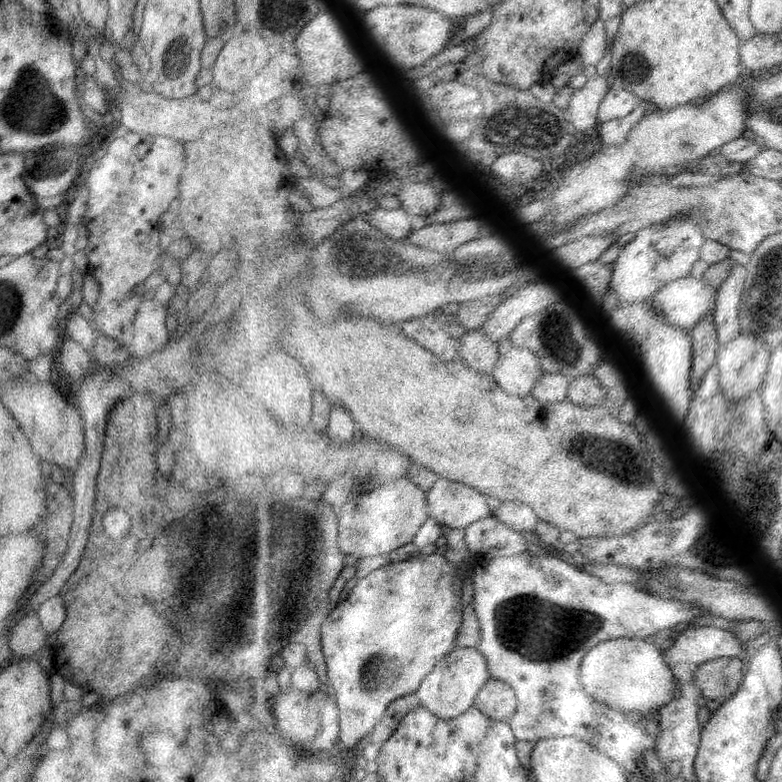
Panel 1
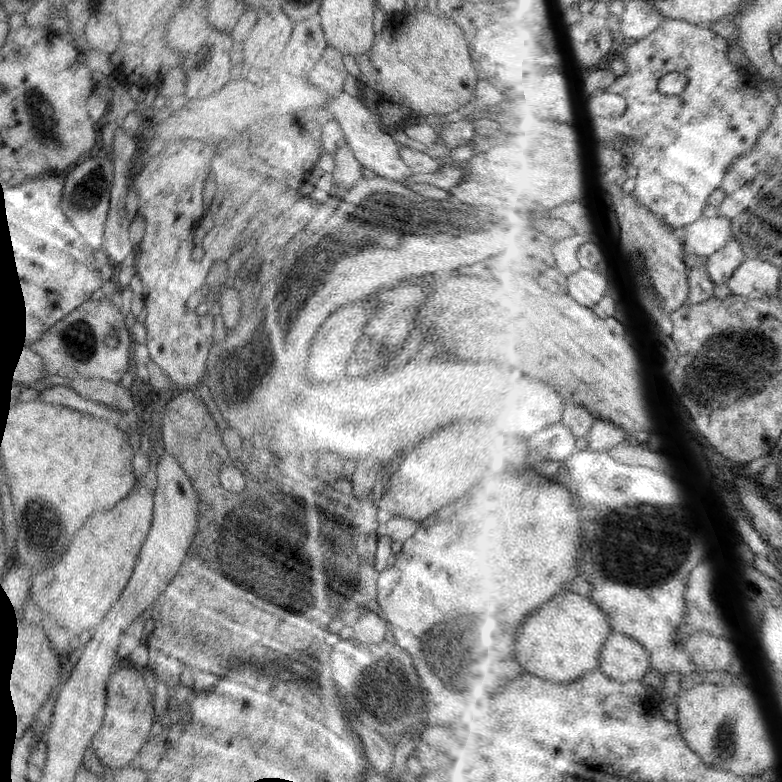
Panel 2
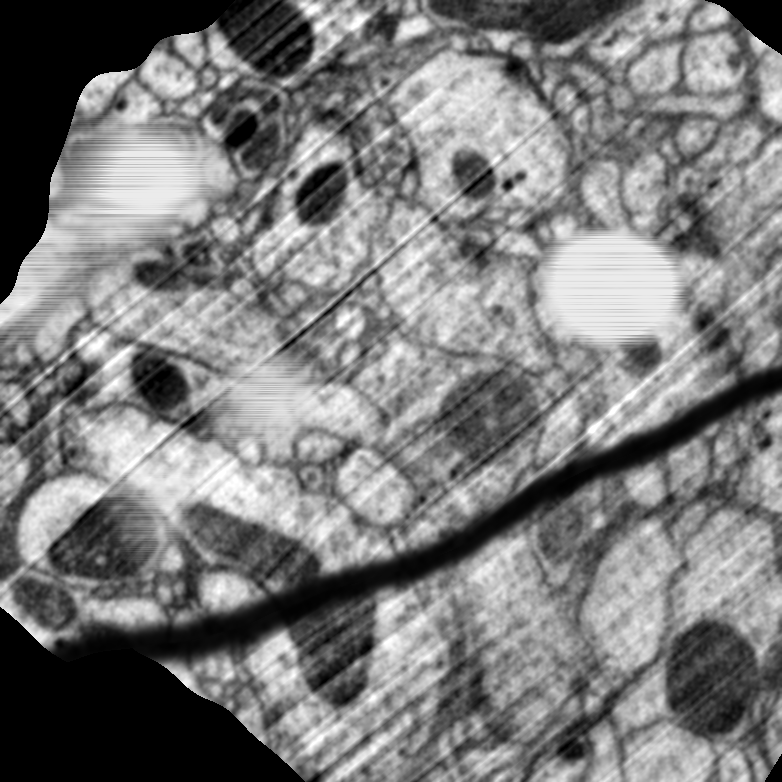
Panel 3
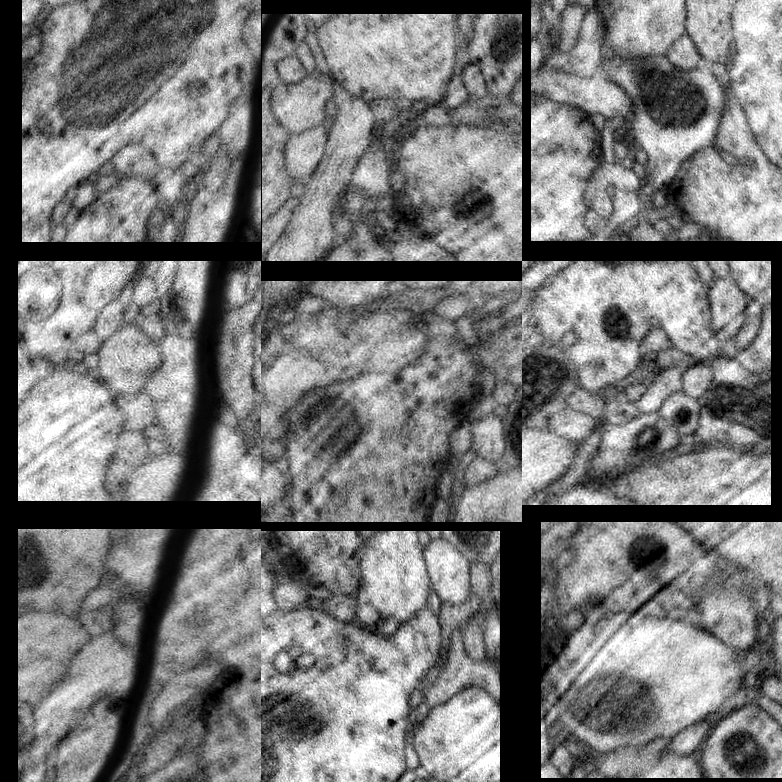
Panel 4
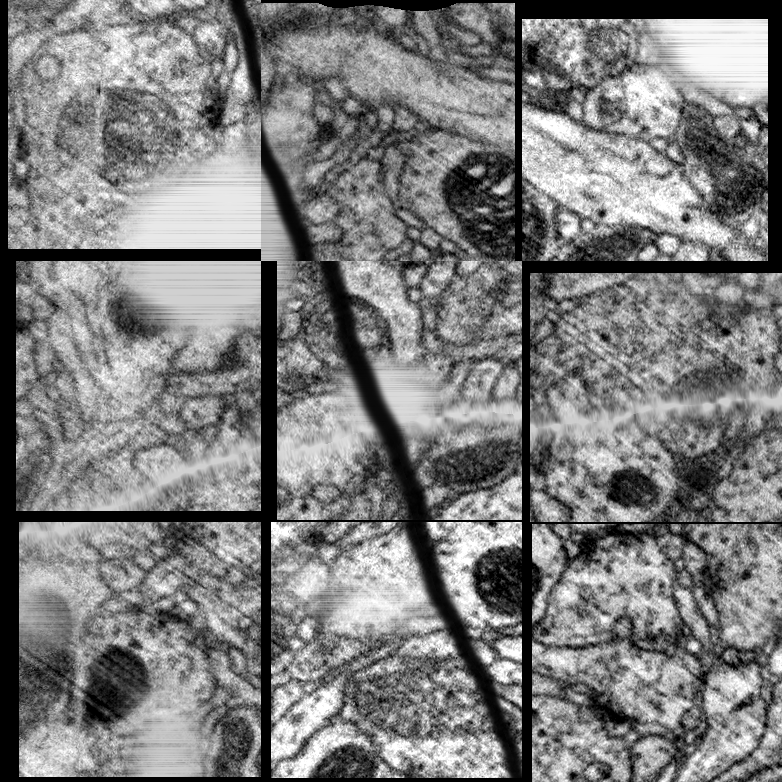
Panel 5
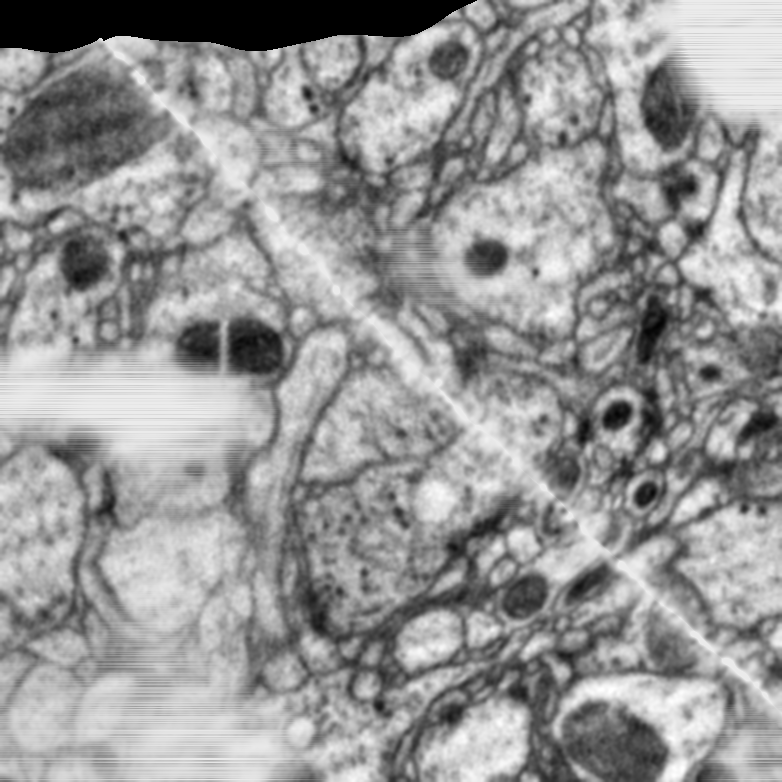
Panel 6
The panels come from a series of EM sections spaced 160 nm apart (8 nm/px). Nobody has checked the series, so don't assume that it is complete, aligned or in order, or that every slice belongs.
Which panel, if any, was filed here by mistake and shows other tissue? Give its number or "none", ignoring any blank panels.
5

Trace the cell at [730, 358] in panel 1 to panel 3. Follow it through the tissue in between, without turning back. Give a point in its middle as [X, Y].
[132, 105]

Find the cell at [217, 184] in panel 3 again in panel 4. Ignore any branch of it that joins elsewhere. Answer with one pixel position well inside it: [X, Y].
[729, 299]

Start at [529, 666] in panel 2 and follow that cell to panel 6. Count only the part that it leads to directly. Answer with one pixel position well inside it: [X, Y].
[479, 742]

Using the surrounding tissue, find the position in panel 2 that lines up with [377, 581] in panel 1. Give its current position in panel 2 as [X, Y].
[424, 546]

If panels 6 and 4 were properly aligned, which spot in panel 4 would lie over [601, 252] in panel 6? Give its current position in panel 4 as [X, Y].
[607, 160]

